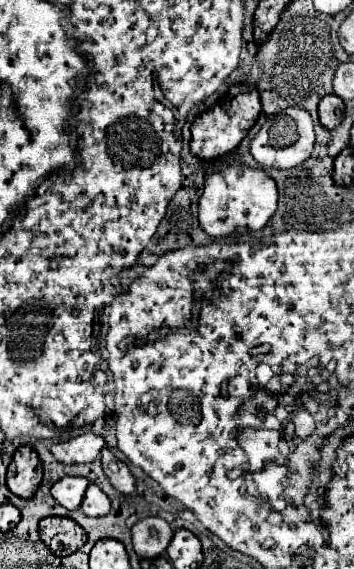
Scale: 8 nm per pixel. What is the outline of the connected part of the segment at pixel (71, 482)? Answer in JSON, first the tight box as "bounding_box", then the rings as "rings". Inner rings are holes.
{"bounding_box":[51,476,89,510],"rings":[[[65,476],[59,482],[53,484],[51,494],[53,498],[67,510],[79,510],[81,502],[83,502],[83,494],[89,486],[87,478],[81,476]]]}

